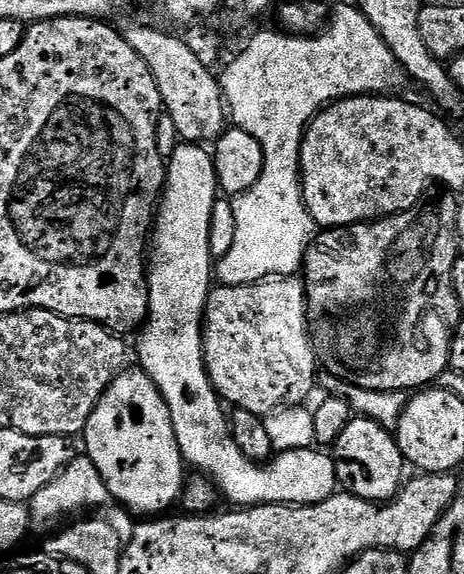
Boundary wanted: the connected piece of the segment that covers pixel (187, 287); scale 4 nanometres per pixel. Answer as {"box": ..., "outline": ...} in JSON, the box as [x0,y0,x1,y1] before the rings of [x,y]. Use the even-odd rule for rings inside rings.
{"box":[139,143,337,507],"outline":[[[181,143],[174,155],[167,158],[164,192],[160,198],[154,228],[150,233],[150,268],[148,278],[148,320],[142,326],[140,337],[139,368],[156,384],[170,411],[170,419],[176,436],[176,446],[185,462],[209,478],[221,494],[224,493],[236,507],[258,505],[317,505],[337,492],[336,463],[327,452],[319,448],[295,449],[285,453],[277,452],[270,464],[252,461],[234,443],[225,406],[216,395],[216,389],[208,378],[206,364],[206,326],[204,307],[208,294],[214,288],[214,258],[210,251],[210,215],[218,200],[216,168],[212,153],[200,143]]]}

